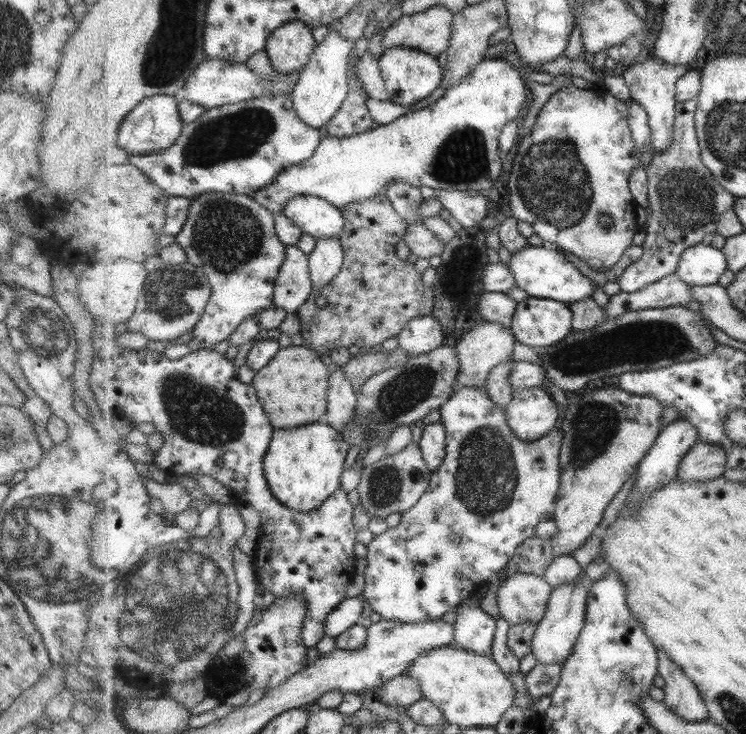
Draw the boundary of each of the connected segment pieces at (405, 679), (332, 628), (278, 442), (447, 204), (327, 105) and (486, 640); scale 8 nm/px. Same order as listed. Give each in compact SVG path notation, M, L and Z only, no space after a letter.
M407 672L387 681L381 686L381 693L376 696L379 702L393 708L409 707L424 699L421 683L417 679L413 679Z
M359 594L355 597L347 597L330 616L327 616L327 622L325 622L325 629L327 629L327 635L336 639L343 632L347 632L351 626L360 624L363 619L363 594Z
M317 421L305 426L291 429L275 429L274 439L264 460L266 478L271 491L284 506L298 512L312 512L320 508L333 493L342 487L342 476L345 472L345 460L348 460L350 445L335 427L327 421Z
M444 189L436 190L435 197L441 199L443 208L447 209L463 228L477 226L485 219L489 210L489 199L479 193L471 196L467 191Z
M329 30L321 43L318 44L315 53L311 56L311 60L301 71L292 99L299 118L309 126L317 129L323 128L323 126L326 127L331 118L341 109L349 94L350 77L353 74L352 53L353 42L348 42L345 38L342 38L339 32Z
M465 600L457 609L455 625L456 646L461 646L471 653L493 658L494 636L498 620L483 612L479 603Z

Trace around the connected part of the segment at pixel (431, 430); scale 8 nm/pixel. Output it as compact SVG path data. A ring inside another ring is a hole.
M443 421L425 426L419 444L429 469L431 469L431 472L437 473L441 464L445 461L448 448L447 429L445 429Z

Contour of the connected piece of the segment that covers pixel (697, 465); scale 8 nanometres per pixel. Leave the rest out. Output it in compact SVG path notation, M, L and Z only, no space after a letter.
M698 443L683 458L679 467L679 480L697 482L697 480L717 480L729 466L726 451L710 443Z

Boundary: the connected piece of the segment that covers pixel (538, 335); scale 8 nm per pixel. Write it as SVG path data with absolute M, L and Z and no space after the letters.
M529 296L519 303L513 318L516 339L535 350L565 340L573 330L573 310L566 302Z

